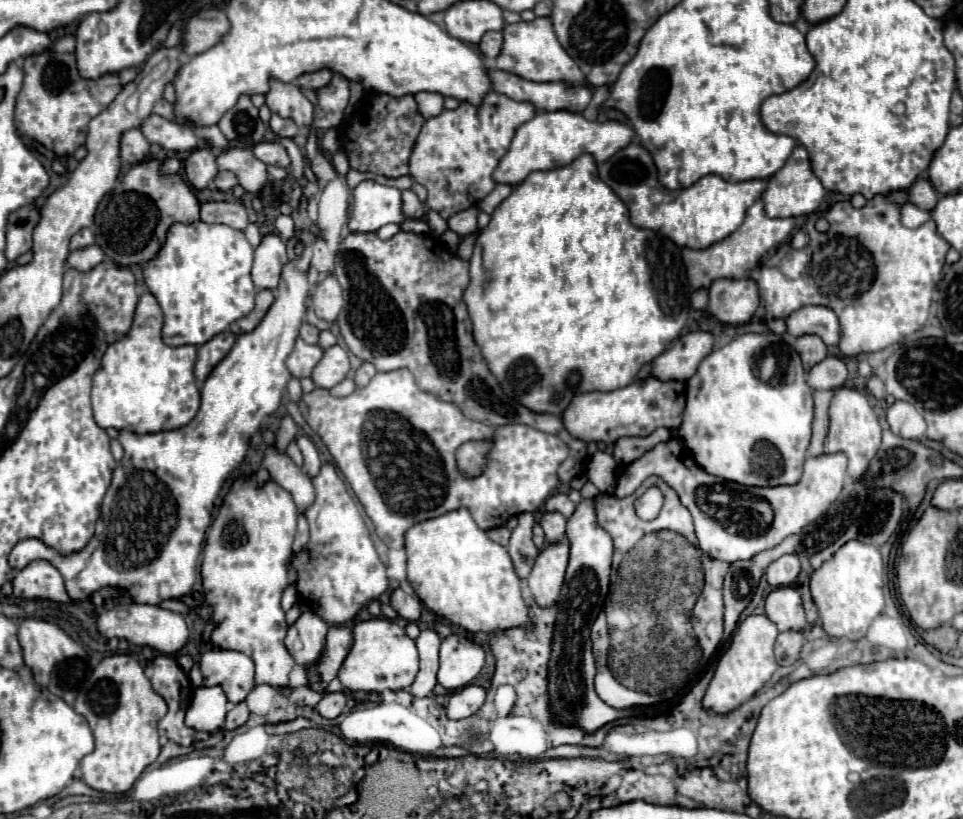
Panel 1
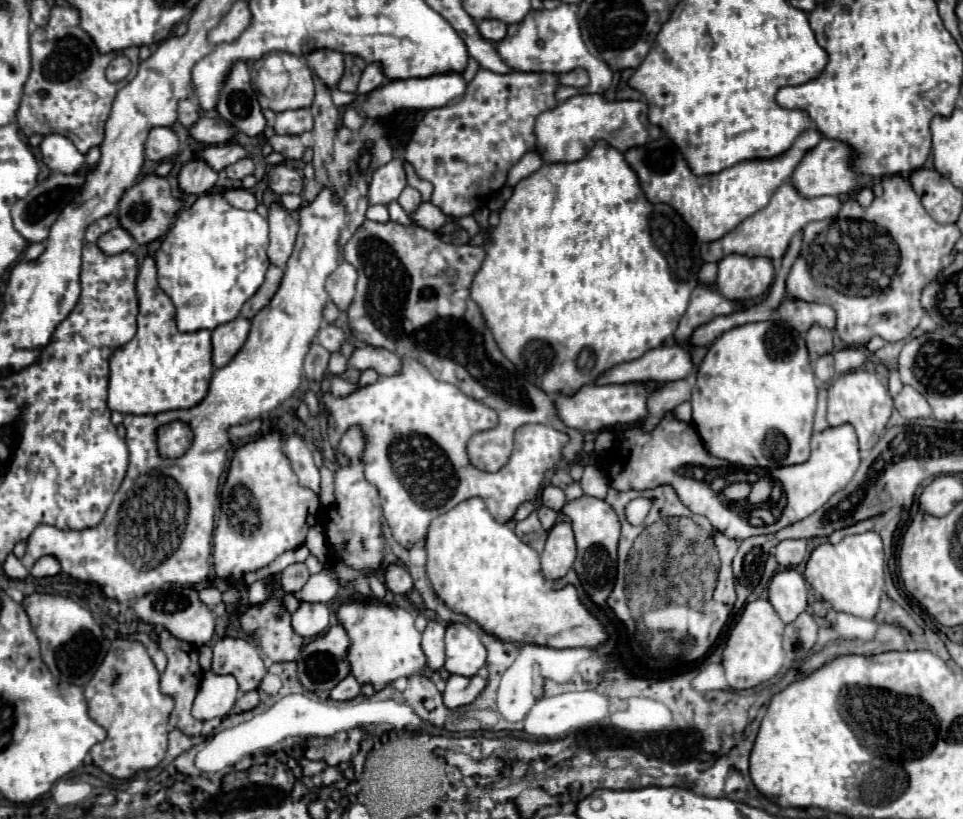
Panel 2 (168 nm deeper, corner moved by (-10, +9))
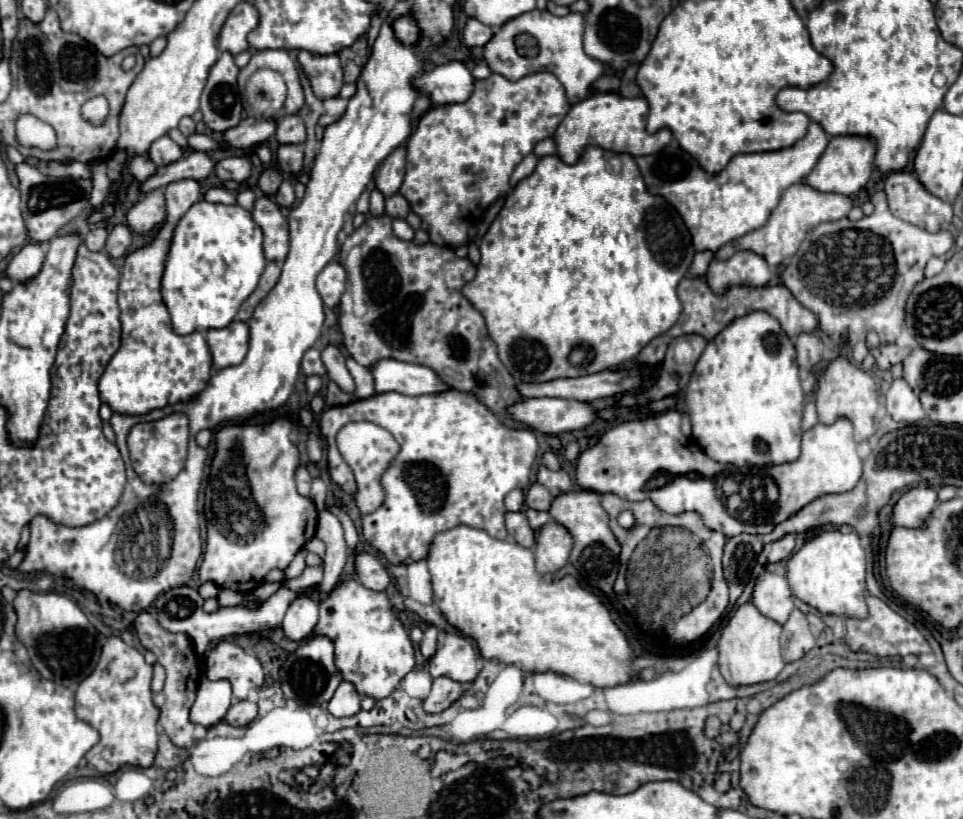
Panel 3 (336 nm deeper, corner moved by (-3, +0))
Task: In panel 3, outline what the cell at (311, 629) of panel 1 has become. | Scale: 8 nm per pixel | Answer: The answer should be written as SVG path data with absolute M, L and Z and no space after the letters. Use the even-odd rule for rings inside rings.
M309 596L297 598L289 606L289 610L283 618L283 624L281 624L283 634L293 642L303 642L303 640L311 638L313 628L317 624L317 610L319 610L319 606L315 604L313 598L309 598Z

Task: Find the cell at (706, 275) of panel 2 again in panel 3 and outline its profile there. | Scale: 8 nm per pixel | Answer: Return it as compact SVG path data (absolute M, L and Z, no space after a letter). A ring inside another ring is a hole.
M707 250L707 252L699 252L699 254L693 258L693 264L691 264L689 274L691 274L691 276L695 276L695 278L705 276L705 272L707 272L707 268L709 268L711 260L713 260L713 254L711 254L709 250Z

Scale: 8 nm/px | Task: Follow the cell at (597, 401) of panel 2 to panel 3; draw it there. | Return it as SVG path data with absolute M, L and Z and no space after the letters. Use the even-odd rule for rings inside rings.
M525 398L523 404L515 408L515 416L543 434L583 430L601 420L599 410L589 402L567 398Z

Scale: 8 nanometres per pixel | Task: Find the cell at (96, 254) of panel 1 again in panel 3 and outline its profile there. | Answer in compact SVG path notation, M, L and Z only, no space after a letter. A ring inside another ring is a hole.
M115 226L107 238L105 254L109 258L121 258L125 256L129 244L131 244L131 230L127 226Z

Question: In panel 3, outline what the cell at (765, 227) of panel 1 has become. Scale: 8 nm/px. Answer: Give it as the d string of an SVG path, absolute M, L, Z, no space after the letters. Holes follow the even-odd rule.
M793 184L793 186L789 186L785 190L785 194L781 196L777 208L771 212L771 216L769 216L769 220L767 220L765 226L761 226L761 228L757 228L753 232L747 232L745 236L741 236L741 238L725 244L723 248L719 248L715 252L715 258L727 260L735 252L751 250L751 252L763 256L769 266L779 266L785 258L791 258L799 250L799 244L803 242L803 236L813 226L845 218L849 214L851 206L853 206L851 198L847 198L847 196L841 196L841 194L823 194L823 192L813 190L807 184Z

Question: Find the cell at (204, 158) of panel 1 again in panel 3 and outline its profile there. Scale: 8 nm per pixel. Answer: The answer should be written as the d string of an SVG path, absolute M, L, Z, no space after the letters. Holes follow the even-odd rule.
M191 178L173 182L165 188L165 200L167 200L167 222L165 222L165 226L159 230L157 238L149 246L139 248L125 258L125 266L123 266L123 274L121 274L121 284L119 284L119 308L121 308L121 326L123 326L121 348L109 360L105 372L99 380L101 402L119 414L139 416L139 414L147 414L149 410L163 408L167 404L193 400L207 386L207 380L211 376L211 354L209 354L209 346L203 342L203 334L193 332L189 336L177 336L171 328L169 312L167 312L167 306L163 304L161 292L159 292L161 276L163 276L163 264L165 264L165 256L169 250L169 240L173 234L173 228L179 222L179 218L195 202L201 200L201 186L197 180L191 180Z

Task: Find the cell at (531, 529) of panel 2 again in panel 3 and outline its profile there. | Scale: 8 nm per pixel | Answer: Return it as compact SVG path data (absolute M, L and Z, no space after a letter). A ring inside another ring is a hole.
M509 512L505 516L505 524L507 524L507 532L509 532L511 540L515 540L517 544L521 544L525 548L535 546L535 532L531 530L527 516L523 512L515 512L515 514Z

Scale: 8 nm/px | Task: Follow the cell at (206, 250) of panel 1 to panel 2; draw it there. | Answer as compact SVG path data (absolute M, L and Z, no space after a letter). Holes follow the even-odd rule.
M222 193L200 195L188 209L178 213L176 223L164 237L154 259L158 265L160 289L172 299L176 307L176 323L182 333L198 329L214 329L220 323L228 323L238 317L242 305L258 291L264 281L264 273L270 265L268 255L268 221L258 211L246 211L232 207Z

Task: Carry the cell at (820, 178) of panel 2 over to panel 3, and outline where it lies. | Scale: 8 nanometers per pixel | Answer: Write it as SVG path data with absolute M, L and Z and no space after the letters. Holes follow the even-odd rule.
M837 136L831 138L825 152L821 154L819 162L811 170L811 174L803 180L811 188L819 192L829 192L829 194L843 194L843 196L853 196L857 194L869 180L873 172L873 156L875 156L875 144L871 138L863 136Z

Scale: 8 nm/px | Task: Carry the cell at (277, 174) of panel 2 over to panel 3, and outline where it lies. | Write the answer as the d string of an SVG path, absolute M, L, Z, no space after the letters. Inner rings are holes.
M265 168L261 172L261 176L259 176L259 188L263 190L265 196L275 196L279 186L281 186L281 182L283 182L281 174L277 170L273 170L273 168Z

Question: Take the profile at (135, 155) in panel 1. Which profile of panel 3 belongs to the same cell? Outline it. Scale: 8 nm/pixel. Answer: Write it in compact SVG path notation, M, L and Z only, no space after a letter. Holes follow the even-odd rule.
M161 136L159 140L155 140L149 148L149 158L153 160L153 164L157 166L167 166L175 160L179 160L183 156L181 146L177 146L169 136Z

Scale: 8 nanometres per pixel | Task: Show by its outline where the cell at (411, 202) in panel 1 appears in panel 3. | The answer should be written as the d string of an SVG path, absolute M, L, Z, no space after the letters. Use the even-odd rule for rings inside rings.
M401 194L385 198L385 212L387 212L387 216L391 216L391 218L407 218L409 210L411 210L409 202Z

